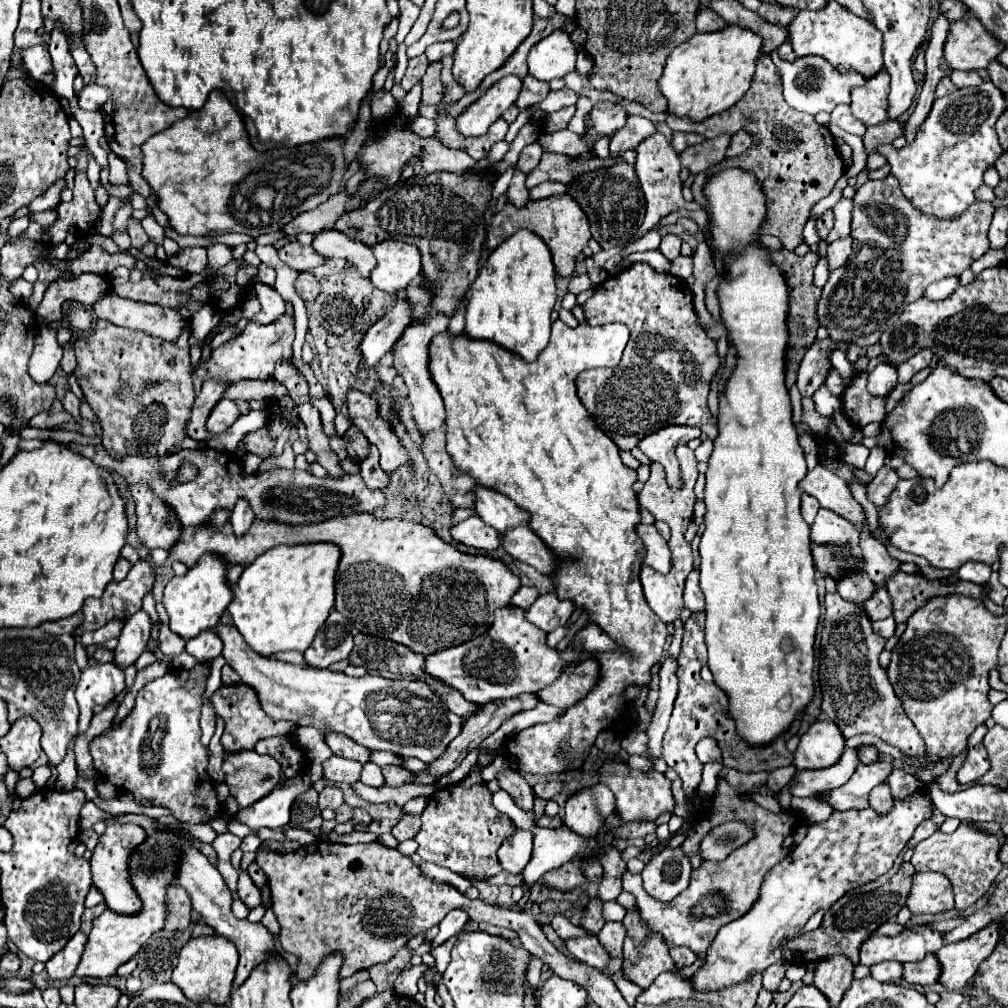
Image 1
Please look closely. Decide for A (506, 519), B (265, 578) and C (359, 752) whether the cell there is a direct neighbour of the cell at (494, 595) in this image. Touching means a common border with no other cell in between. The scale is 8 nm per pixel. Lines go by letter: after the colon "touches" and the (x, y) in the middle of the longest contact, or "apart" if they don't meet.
A: apart
B: touches (309, 543)
C: apart

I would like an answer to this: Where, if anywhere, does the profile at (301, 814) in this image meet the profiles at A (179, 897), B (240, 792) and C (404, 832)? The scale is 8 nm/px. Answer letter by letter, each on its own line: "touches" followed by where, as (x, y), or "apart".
A: apart
B: apart
C: apart

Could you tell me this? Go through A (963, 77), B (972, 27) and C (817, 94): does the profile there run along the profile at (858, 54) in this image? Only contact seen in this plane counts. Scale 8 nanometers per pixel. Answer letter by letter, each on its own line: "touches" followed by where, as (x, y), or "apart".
A: apart
B: apart
C: touches (833, 65)

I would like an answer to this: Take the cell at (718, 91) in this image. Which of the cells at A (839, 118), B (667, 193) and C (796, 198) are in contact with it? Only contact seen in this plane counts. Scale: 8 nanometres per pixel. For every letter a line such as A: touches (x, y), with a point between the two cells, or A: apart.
A: apart
B: apart
C: touches (722, 110)

